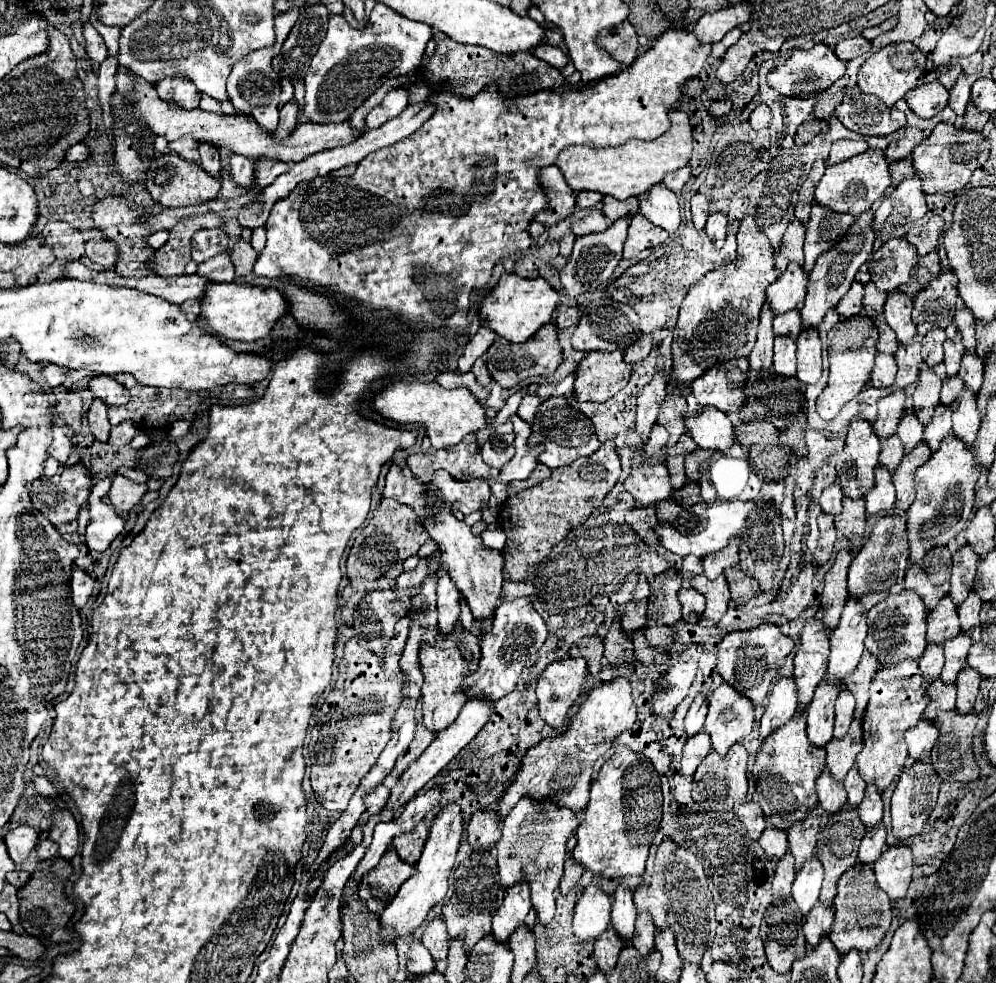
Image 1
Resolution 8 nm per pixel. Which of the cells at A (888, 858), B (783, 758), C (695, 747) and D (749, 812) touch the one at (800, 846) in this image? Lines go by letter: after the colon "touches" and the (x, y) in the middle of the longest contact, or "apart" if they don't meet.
A: apart
B: touches (803, 818)
C: apart
D: apart

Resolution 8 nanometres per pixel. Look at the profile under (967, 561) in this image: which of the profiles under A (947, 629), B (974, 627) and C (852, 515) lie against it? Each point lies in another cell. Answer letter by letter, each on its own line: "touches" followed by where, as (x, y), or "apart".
A: touches (951, 599)
B: touches (965, 598)
C: apart

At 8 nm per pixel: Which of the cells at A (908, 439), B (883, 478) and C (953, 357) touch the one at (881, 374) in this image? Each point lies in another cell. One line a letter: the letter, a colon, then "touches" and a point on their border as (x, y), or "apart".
A: apart
B: apart
C: apart

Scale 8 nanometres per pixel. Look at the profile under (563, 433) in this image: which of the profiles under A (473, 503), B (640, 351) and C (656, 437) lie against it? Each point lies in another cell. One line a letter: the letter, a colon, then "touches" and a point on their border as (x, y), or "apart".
A: apart
B: apart
C: apart

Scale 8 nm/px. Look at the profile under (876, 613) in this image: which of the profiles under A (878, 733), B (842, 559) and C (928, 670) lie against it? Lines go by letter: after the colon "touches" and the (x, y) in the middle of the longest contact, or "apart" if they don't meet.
A: touches (898, 662)
B: apart
C: touches (923, 652)

